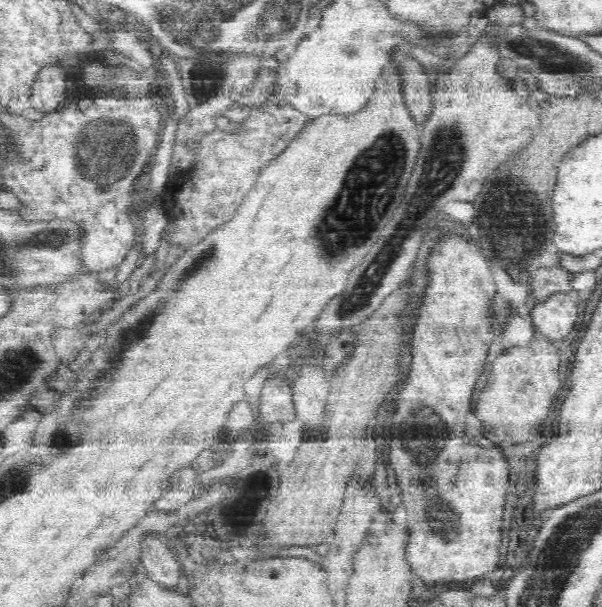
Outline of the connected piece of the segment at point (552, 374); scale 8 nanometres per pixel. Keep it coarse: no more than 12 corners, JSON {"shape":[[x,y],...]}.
{"shape":[[559,345],[511,347],[474,401],[478,437],[540,438],[558,385]]}

